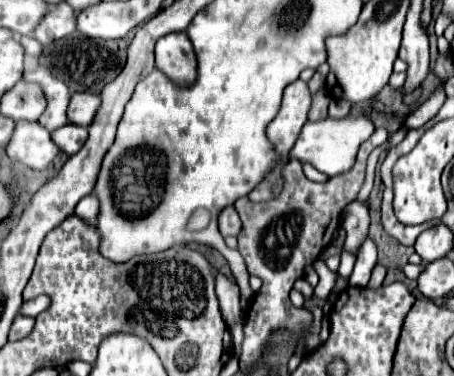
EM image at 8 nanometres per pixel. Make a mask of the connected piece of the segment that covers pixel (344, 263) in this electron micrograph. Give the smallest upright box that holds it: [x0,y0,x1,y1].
[338,251,356,281]

